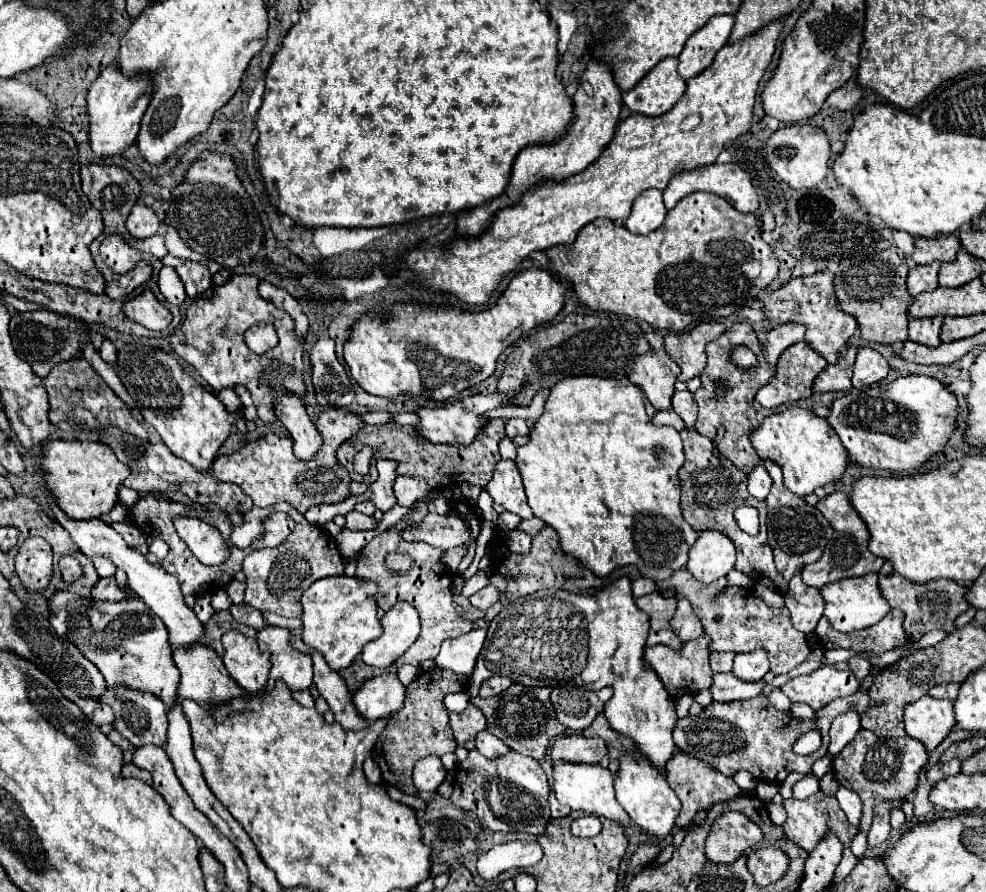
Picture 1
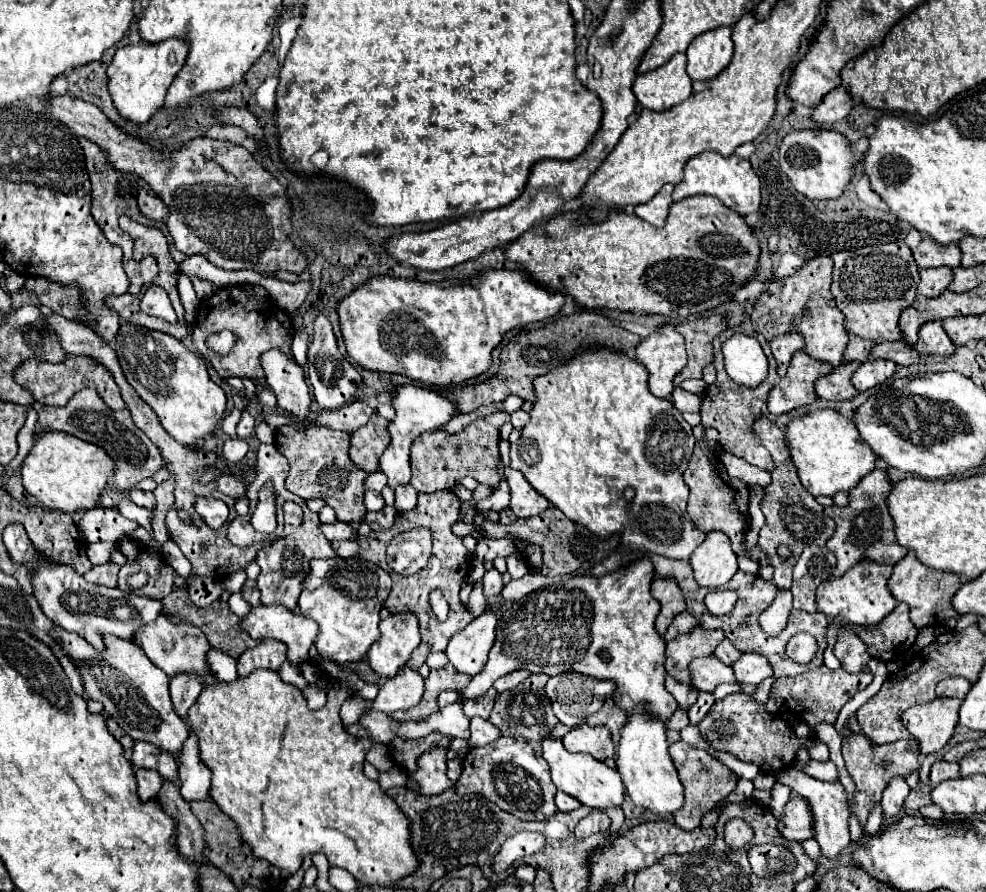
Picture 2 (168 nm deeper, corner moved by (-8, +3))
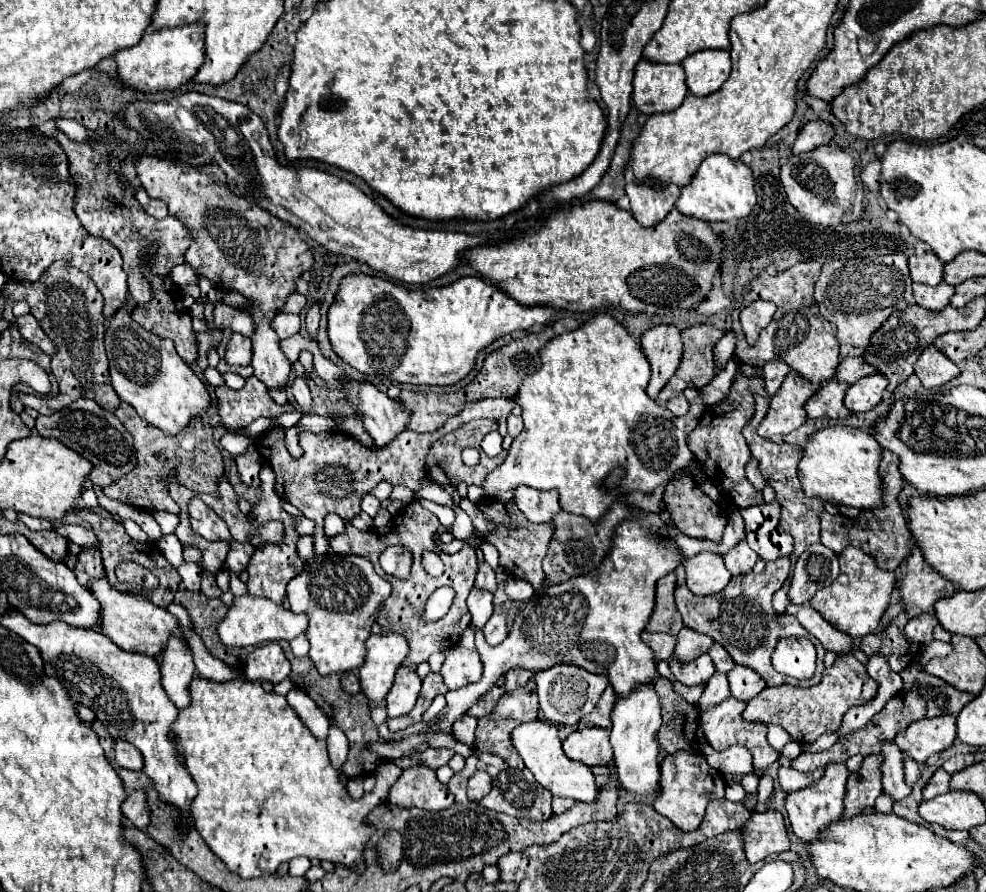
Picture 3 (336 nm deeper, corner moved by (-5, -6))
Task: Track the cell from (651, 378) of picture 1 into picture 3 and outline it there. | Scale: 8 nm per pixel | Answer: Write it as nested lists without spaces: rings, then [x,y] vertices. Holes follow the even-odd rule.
[[[674,325],[652,327],[642,335],[640,347],[652,367],[652,377],[646,387],[646,393],[650,399],[656,399],[662,387],[670,381],[670,377],[676,373],[680,365],[682,359],[680,329],[676,329]]]

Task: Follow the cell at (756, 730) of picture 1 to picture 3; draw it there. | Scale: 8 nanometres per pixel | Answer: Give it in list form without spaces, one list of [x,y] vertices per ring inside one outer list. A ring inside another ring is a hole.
[[[728,697],[724,699],[720,705],[708,709],[706,713],[702,713],[700,717],[700,725],[704,729],[704,735],[706,735],[706,741],[716,749],[716,751],[724,751],[732,745],[742,745],[746,747],[752,757],[754,757],[754,773],[756,775],[762,775],[766,773],[766,769],[778,761],[780,753],[768,743],[766,739],[766,725],[764,723],[752,723],[752,721],[744,721],[742,719],[742,711],[746,709],[746,703],[744,701],[738,701],[734,697]]]

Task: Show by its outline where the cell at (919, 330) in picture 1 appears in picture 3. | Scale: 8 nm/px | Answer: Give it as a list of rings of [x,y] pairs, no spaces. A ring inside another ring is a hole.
[[[928,345],[922,351],[914,369],[916,369],[916,375],[920,377],[920,381],[926,389],[938,387],[938,385],[954,379],[960,373],[960,369],[934,345]]]

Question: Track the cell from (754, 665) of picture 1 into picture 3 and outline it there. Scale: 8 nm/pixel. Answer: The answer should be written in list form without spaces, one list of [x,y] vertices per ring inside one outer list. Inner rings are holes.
[[[736,665],[736,667],[728,673],[728,681],[730,681],[732,697],[736,697],[736,699],[740,699],[740,701],[750,701],[750,699],[756,697],[762,689],[766,689],[766,681],[764,681],[762,677],[758,677],[754,669],[740,667],[740,665]]]

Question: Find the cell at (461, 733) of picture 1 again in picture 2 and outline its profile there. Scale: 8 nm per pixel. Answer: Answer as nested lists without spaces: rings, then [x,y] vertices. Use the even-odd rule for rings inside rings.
[[[491,688],[489,692],[485,692],[483,696],[475,698],[475,700],[467,700],[465,706],[463,706],[463,712],[467,718],[473,718],[473,716],[481,716],[481,718],[489,718],[489,712],[495,704],[495,696],[497,696],[497,690]]]

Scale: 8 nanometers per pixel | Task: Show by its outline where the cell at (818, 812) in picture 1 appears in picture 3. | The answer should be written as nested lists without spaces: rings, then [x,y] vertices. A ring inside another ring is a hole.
[[[774,809],[766,813],[752,813],[744,825],[744,851],[750,863],[758,863],[772,853],[790,849],[788,829],[782,815]]]

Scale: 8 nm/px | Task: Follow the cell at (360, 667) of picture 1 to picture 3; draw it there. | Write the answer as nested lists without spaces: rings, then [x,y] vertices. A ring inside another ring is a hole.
[[[346,671],[342,673],[342,687],[346,693],[356,695],[360,691],[360,679],[358,679],[358,671]]]

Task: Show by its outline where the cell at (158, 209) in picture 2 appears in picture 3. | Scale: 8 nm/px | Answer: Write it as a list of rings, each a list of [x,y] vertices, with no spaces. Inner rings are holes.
[[[138,189],[138,191],[134,193],[134,197],[136,197],[136,201],[142,205],[142,209],[144,209],[148,215],[152,215],[152,217],[156,217],[156,219],[164,219],[164,217],[168,215],[168,209],[166,209],[164,201],[150,199],[148,193],[144,193],[144,189]]]

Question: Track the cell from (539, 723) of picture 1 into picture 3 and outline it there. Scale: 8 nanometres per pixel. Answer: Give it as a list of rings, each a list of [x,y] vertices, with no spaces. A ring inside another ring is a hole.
[[[528,681],[528,685],[504,693],[496,703],[492,717],[478,719],[476,727],[476,749],[500,755],[506,759],[506,745],[510,743],[512,729],[526,721],[538,719],[538,701],[536,701],[536,683]]]

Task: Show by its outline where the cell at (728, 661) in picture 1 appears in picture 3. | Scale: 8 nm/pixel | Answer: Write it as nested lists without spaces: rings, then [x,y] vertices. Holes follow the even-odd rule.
[[[714,643],[712,649],[708,651],[708,655],[712,657],[712,663],[714,663],[716,671],[720,671],[720,673],[728,673],[728,671],[736,665],[736,663],[732,661],[732,657],[726,653],[726,649],[722,649],[720,643]]]

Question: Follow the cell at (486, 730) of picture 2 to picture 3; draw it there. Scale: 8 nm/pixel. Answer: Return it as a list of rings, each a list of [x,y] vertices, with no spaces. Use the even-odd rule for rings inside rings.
[[[464,715],[464,719],[456,721],[456,725],[454,725],[454,735],[456,735],[456,739],[458,739],[460,743],[466,743],[468,747],[474,747],[474,743],[476,743],[476,737],[474,737],[476,721],[478,721],[478,719],[474,719],[474,717],[470,717],[470,715]]]

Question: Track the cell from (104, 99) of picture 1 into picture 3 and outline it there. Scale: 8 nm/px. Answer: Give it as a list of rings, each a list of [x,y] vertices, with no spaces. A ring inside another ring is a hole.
[[[188,25],[188,27],[176,27],[176,29],[162,29],[162,31],[146,31],[138,45],[120,49],[116,55],[118,65],[118,79],[124,87],[140,93],[160,93],[160,91],[176,91],[182,83],[188,83],[194,73],[200,69],[204,61],[204,29],[202,25]]]

